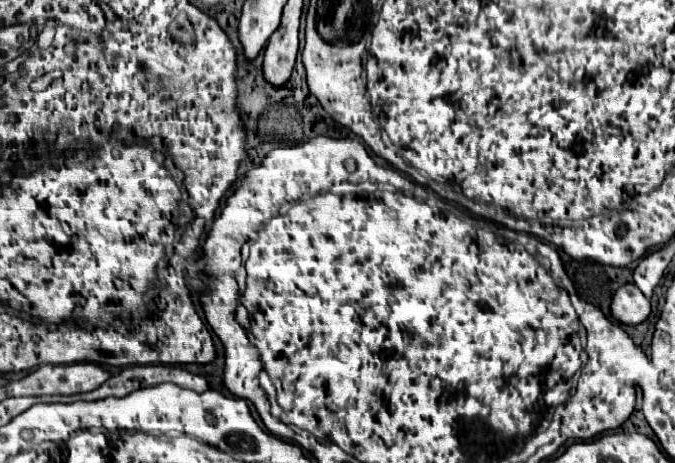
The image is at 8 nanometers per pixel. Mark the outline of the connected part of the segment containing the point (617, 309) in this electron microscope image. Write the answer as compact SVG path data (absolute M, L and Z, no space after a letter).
M635 284L621 286L611 300L611 316L625 326L641 324L651 312L649 300L635 288Z

